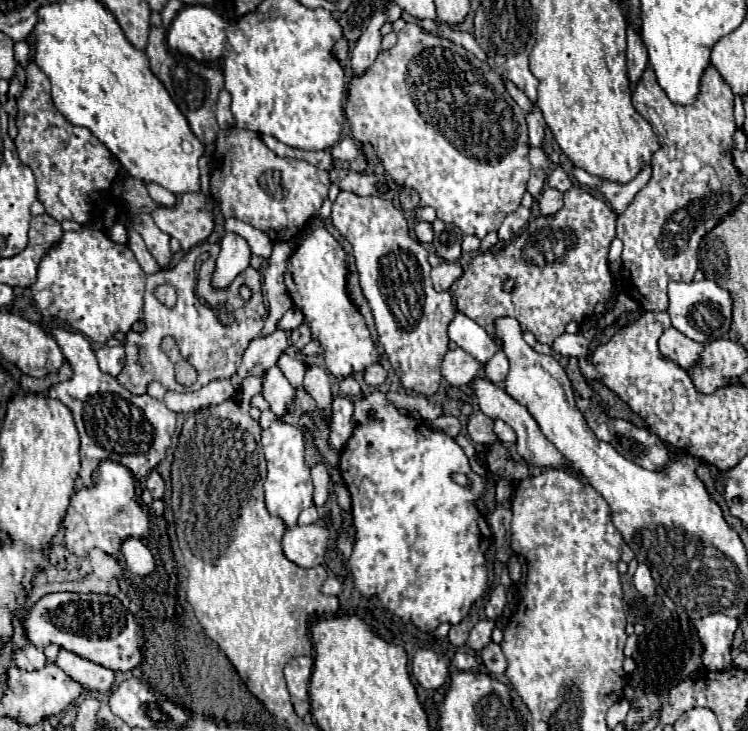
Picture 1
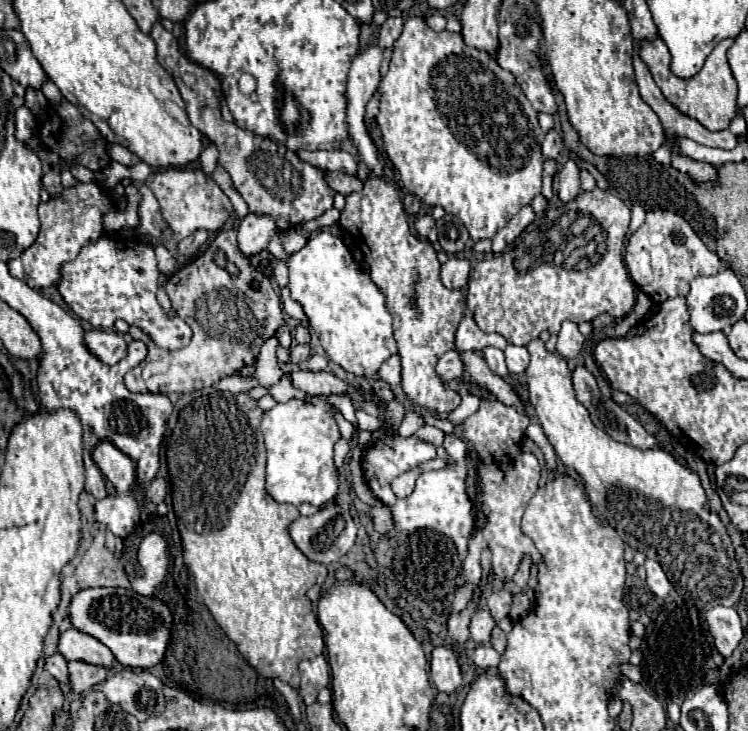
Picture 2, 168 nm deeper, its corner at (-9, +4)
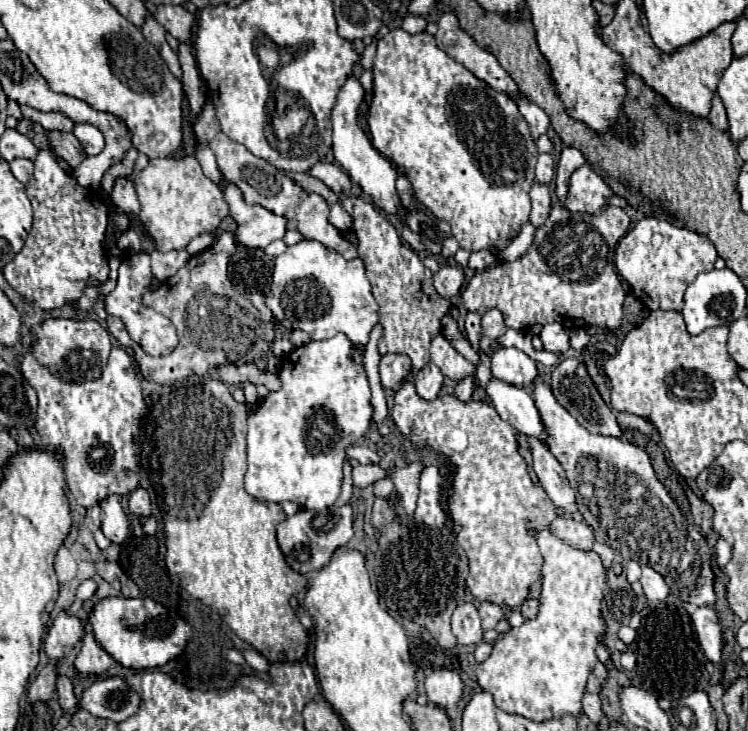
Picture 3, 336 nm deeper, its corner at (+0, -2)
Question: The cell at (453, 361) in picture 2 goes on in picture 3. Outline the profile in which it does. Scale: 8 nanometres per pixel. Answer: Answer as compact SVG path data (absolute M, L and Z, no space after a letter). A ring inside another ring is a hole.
M427 363L417 375L415 375L415 389L421 399L435 399L443 385L443 373L437 369L437 365Z

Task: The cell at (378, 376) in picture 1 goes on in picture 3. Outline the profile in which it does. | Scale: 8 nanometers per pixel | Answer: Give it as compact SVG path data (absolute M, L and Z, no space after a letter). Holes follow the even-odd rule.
M383 355L379 363L379 373L381 373L381 383L385 389L397 391L401 383L411 375L413 365L407 355Z

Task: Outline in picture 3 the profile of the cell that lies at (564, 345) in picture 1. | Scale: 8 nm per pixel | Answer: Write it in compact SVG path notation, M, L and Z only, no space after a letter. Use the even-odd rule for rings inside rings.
M547 323L539 333L545 351L565 353L569 349L569 331L561 323Z

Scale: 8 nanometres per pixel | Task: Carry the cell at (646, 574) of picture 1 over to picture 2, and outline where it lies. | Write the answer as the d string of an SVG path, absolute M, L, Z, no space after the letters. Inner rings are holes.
M646 559L646 565L644 567L646 567L646 583L652 589L652 593L656 597L666 597L670 593L670 589L672 589L672 583L664 575L662 567L658 565L658 561Z

